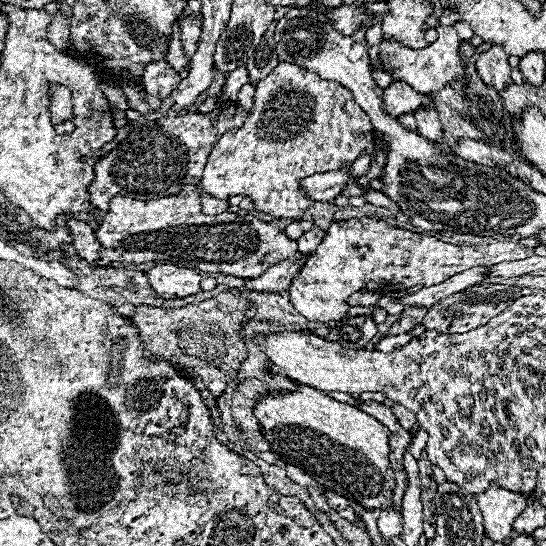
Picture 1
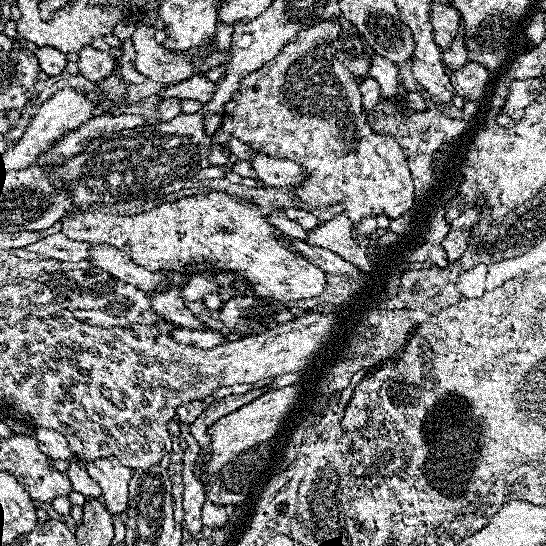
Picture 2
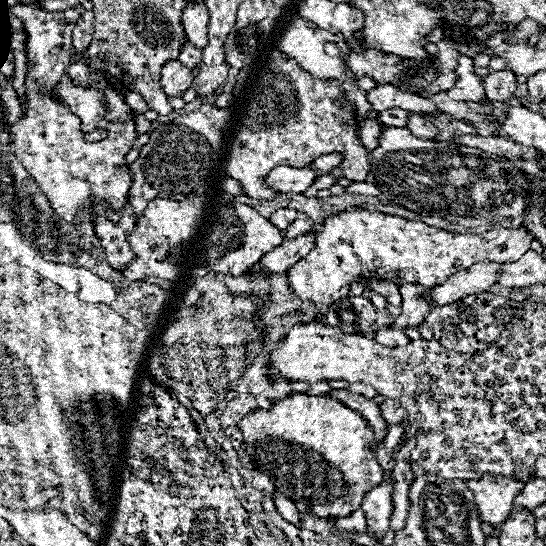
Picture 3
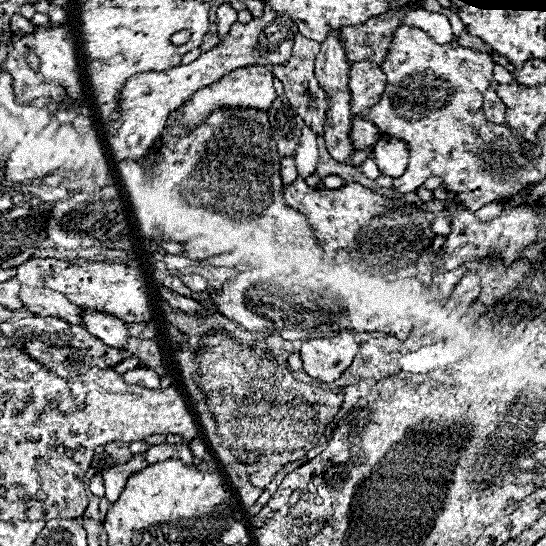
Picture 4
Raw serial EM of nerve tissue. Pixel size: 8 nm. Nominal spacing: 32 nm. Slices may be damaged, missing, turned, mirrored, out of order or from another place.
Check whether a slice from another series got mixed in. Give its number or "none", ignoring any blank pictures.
none

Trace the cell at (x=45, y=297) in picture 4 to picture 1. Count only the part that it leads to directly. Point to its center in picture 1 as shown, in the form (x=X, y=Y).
(x=430, y=295)

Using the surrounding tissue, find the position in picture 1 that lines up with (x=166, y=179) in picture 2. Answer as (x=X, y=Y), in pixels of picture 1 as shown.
(x=434, y=216)

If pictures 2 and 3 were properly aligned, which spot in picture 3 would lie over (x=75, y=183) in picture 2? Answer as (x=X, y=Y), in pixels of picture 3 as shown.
(x=527, y=197)

